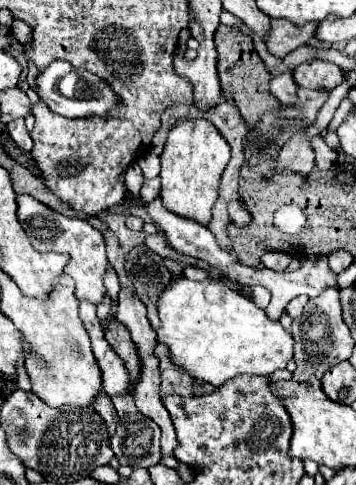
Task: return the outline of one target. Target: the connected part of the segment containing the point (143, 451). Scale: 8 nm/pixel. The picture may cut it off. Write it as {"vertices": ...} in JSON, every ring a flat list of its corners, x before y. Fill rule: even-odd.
{"vertices":[[131,413,117,425,115,435,111,437,111,449,121,465,149,469,161,459,159,439,161,431,155,429,151,419,141,413]]}

